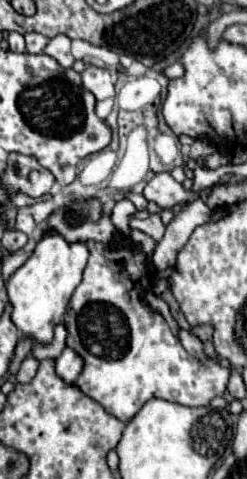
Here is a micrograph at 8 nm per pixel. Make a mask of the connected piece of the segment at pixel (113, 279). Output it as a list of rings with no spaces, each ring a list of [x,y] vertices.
[[[132,230],[130,242],[128,244],[120,242],[116,250],[110,250],[106,248],[106,244],[98,244],[90,240],[88,242],[90,258],[82,282],[70,298],[72,308],[64,316],[64,322],[68,326],[66,344],[84,358],[84,370],[78,376],[76,386],[80,386],[80,390],[86,396],[94,398],[98,404],[104,406],[106,412],[110,412],[124,424],[128,424],[138,414],[138,410],[152,398],[164,398],[184,406],[208,406],[214,396],[224,394],[230,376],[230,368],[224,368],[216,360],[206,358],[204,362],[200,362],[194,356],[190,356],[180,344],[180,340],[172,334],[162,314],[150,310],[150,306],[142,302],[144,290],[152,290],[154,294],[160,294],[166,288],[170,288],[168,278],[158,280],[154,276],[156,272],[150,260],[154,246],[156,242],[138,230]]]

